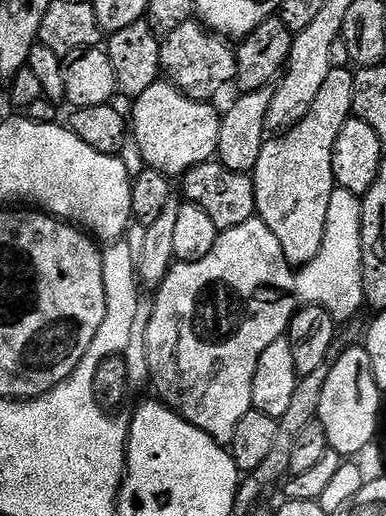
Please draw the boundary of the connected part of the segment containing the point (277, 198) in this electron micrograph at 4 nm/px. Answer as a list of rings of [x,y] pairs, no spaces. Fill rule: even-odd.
[[[350,67],[332,68],[329,78],[321,86],[313,106],[309,106],[309,114],[297,122],[297,126],[287,129],[276,138],[268,139],[261,150],[261,158],[257,158],[257,166],[253,173],[255,181],[255,211],[258,219],[273,230],[277,242],[281,242],[281,250],[285,258],[293,266],[306,266],[317,258],[321,250],[321,242],[325,238],[325,218],[329,214],[329,198],[333,198],[336,190],[333,174],[333,146],[337,146],[337,134],[341,134],[341,126],[352,119],[353,94],[356,77]]]

